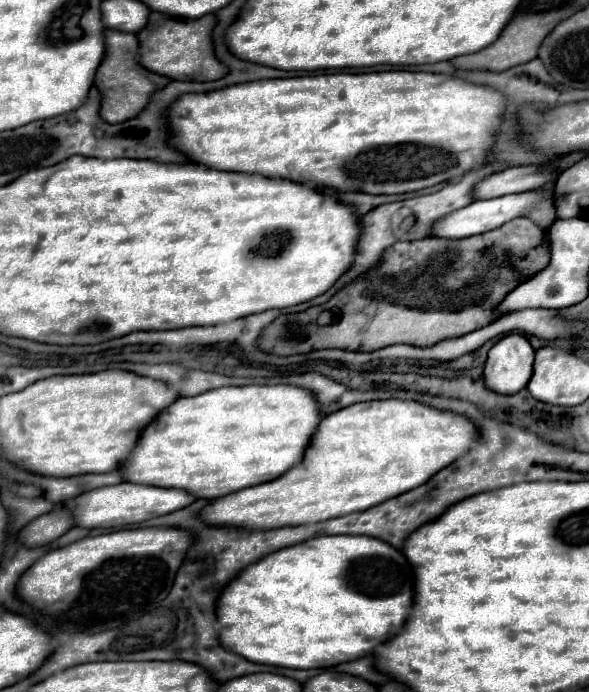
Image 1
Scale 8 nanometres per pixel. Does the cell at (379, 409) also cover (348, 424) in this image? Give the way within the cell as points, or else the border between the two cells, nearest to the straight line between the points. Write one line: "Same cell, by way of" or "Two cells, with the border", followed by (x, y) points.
Same cell, by way of (362, 418)

